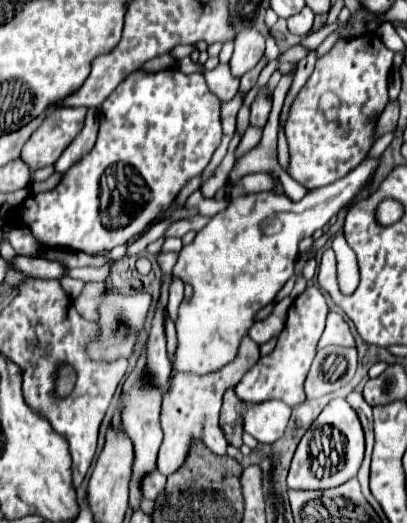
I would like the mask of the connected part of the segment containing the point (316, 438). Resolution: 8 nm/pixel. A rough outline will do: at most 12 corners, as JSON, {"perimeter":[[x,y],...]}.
{"perimeter":[[333,399],[303,435],[291,489],[337,487],[357,475],[357,413]]}

